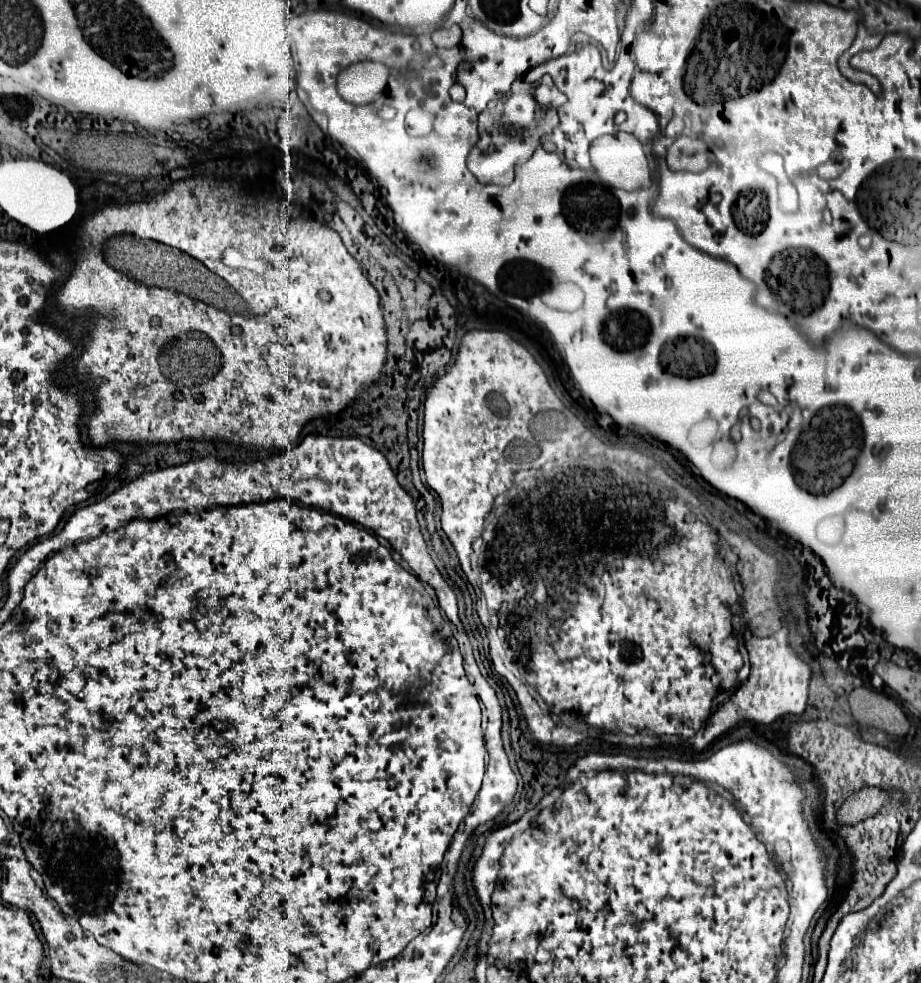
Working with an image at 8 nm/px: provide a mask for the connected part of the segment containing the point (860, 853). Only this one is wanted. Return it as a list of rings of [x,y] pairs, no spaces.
[[[880,809],[876,815],[872,815],[872,817],[868,817],[868,819],[864,819],[864,821],[860,821],[860,823],[856,823],[856,825],[838,825],[836,829],[838,829],[838,833],[846,839],[846,843],[852,843],[852,855],[854,855],[854,883],[850,885],[850,889],[848,889],[848,895],[846,895],[846,899],[844,899],[844,903],[838,907],[838,911],[828,919],[828,925],[826,925],[826,929],[824,929],[824,933],[822,933],[822,937],[820,937],[820,941],[818,941],[818,949],[820,949],[820,963],[818,963],[818,967],[822,965],[822,961],[826,959],[826,951],[828,951],[828,943],[830,943],[830,937],[832,937],[832,933],[834,933],[834,929],[838,927],[838,923],[840,923],[840,919],[846,915],[846,913],[850,913],[850,911],[860,911],[860,909],[864,909],[864,907],[868,907],[874,899],[878,899],[882,893],[884,893],[884,889],[886,889],[886,885],[892,881],[892,877],[896,875],[896,845],[898,845],[898,835],[900,835],[900,825],[902,825],[902,811],[894,811],[894,809]]]

